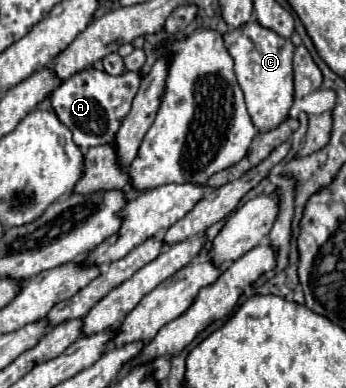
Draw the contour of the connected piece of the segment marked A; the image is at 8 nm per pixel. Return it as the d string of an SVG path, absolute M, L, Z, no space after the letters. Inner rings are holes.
M85 68L75 72L71 78L63 80L51 92L51 108L57 118L71 130L73 142L85 152L85 148L109 144L121 126L121 120L129 112L129 104L137 94L141 76L137 72L127 72L121 76L105 74L103 70Z

